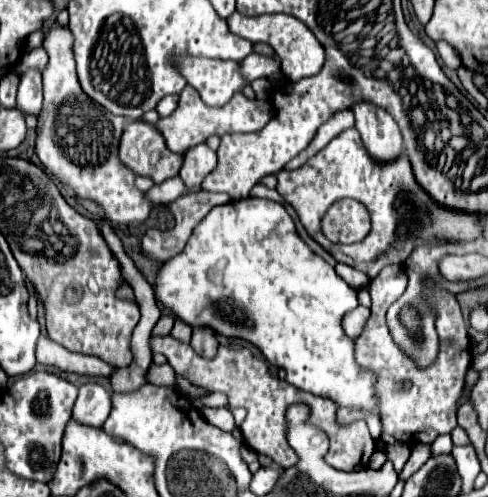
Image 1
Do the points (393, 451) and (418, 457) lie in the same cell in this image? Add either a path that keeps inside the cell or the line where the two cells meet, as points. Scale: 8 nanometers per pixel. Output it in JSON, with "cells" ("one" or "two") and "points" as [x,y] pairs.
{"cells":"two","points":[[399,473],[404,469],[404,466],[406,465],[408,458],[410,457],[412,448]]}

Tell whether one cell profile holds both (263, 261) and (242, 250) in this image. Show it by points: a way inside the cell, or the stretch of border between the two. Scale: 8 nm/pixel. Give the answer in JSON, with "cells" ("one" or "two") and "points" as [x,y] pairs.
{"cells":"one","points":[[247,267]]}

